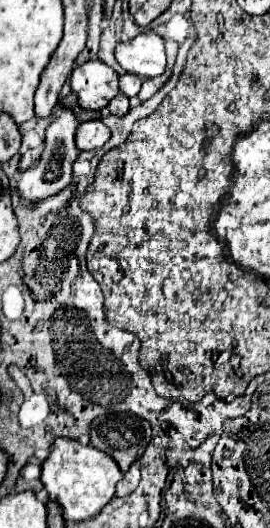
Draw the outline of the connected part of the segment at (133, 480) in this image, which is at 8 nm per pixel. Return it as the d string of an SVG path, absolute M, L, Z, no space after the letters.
M135 461L133 465L131 465L131 469L125 473L125 477L123 477L123 481L119 481L117 483L117 497L127 497L127 495L131 495L135 489L137 489L137 485L139 485L139 461Z

